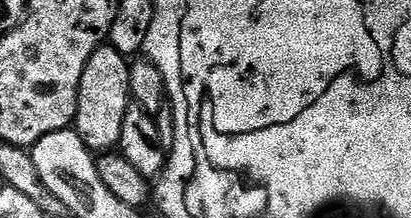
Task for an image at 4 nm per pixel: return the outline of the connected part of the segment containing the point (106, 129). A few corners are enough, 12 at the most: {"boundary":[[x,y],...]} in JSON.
{"boundary":[[107,42],[80,74],[72,127],[95,154],[118,148],[131,61]]}

